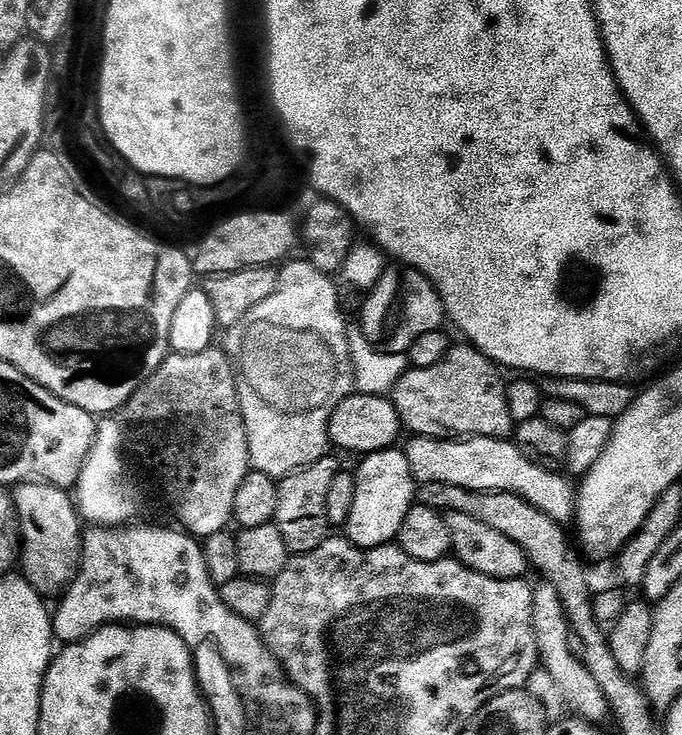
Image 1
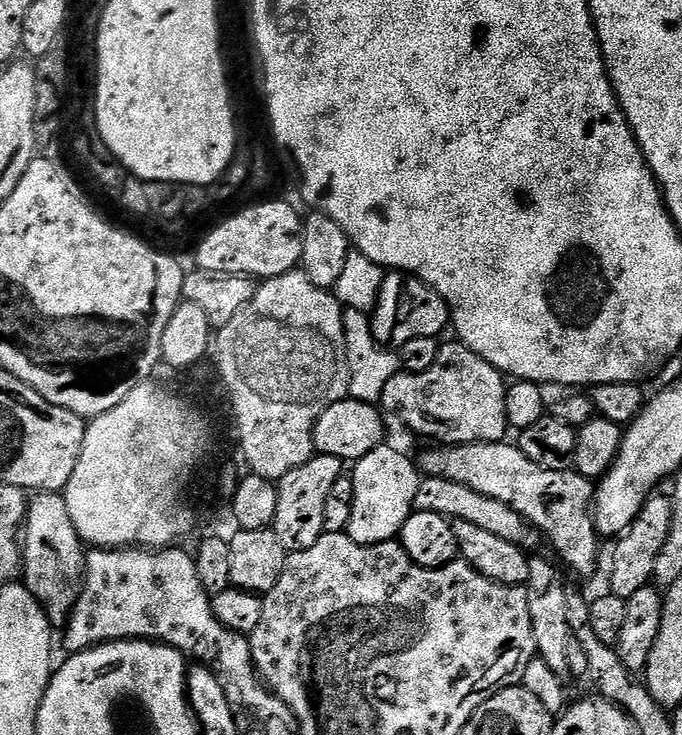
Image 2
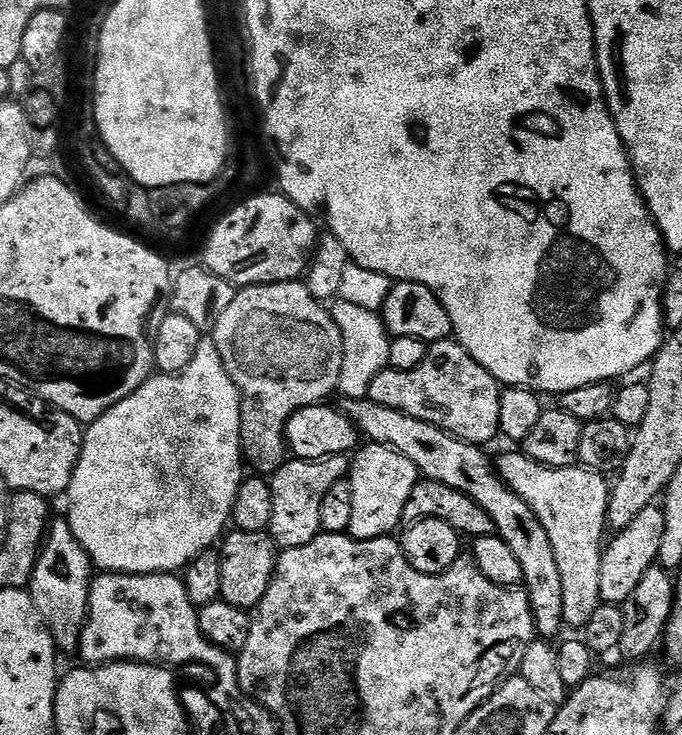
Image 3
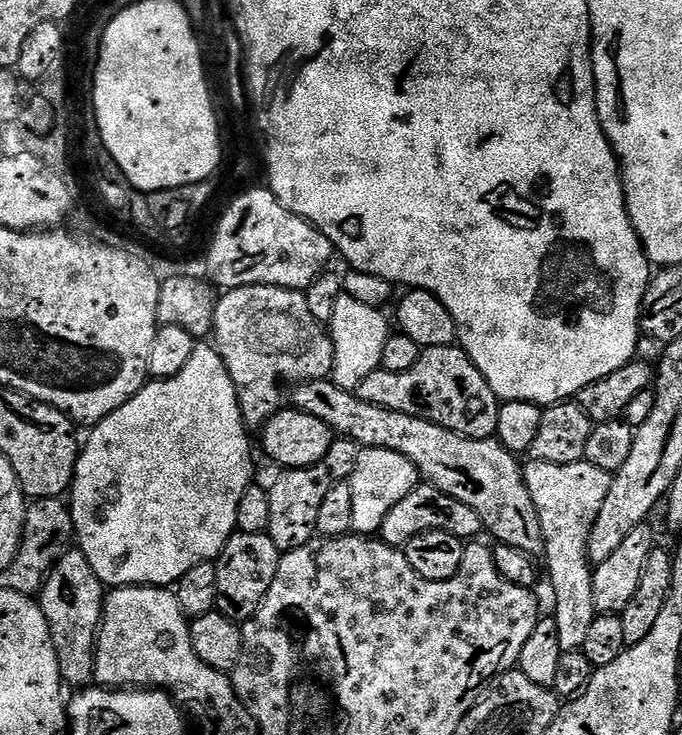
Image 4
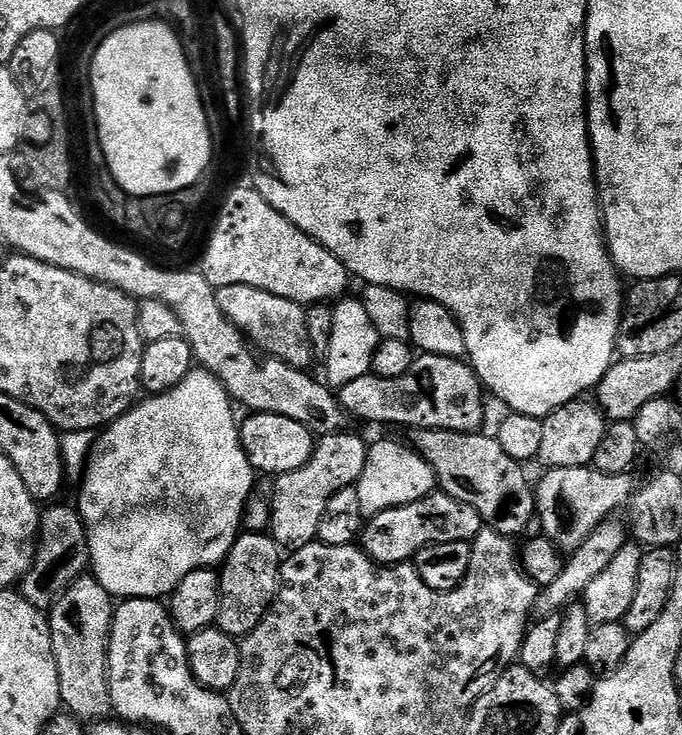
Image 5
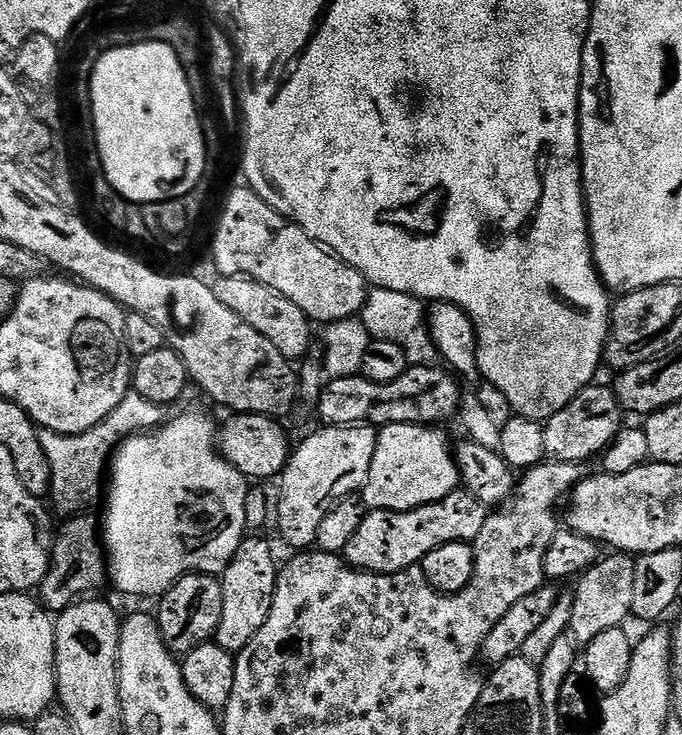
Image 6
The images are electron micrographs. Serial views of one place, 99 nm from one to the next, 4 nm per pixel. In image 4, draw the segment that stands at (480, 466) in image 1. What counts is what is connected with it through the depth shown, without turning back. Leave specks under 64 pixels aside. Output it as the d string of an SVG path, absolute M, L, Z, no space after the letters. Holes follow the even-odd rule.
M533 459L527 463L523 465L524 481L542 522L542 560L548 563L548 580L556 599L554 615L558 622L558 642L564 652L579 652L598 614L594 606L593 565L588 558L588 539L598 510L602 510L602 502L606 502L612 476L598 470L598 466L590 466L585 459L576 464L551 464Z

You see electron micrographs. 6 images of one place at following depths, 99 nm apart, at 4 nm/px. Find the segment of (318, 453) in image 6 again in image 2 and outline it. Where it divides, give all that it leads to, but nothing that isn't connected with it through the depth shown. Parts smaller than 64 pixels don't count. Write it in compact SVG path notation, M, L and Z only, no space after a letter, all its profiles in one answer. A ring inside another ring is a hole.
M313 454L305 464L290 470L290 474L286 474L276 484L278 514L274 514L271 529L278 534L278 542L282 542L285 552L291 554L310 550L310 546L314 546L314 542L318 542L318 538L324 535L326 498L334 482L338 482L338 478L345 475L345 472L345 461L333 456Z

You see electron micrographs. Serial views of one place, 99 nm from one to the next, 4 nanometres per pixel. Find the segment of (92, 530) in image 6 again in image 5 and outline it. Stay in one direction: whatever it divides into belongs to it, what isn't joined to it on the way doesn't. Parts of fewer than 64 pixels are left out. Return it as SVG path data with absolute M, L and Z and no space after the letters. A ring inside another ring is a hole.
M53 503L43 509L36 557L18 585L18 591L26 598L26 602L45 614L51 613L52 607L60 601L60 595L90 568L88 531L84 528L84 519L75 507L67 508L60 503Z

